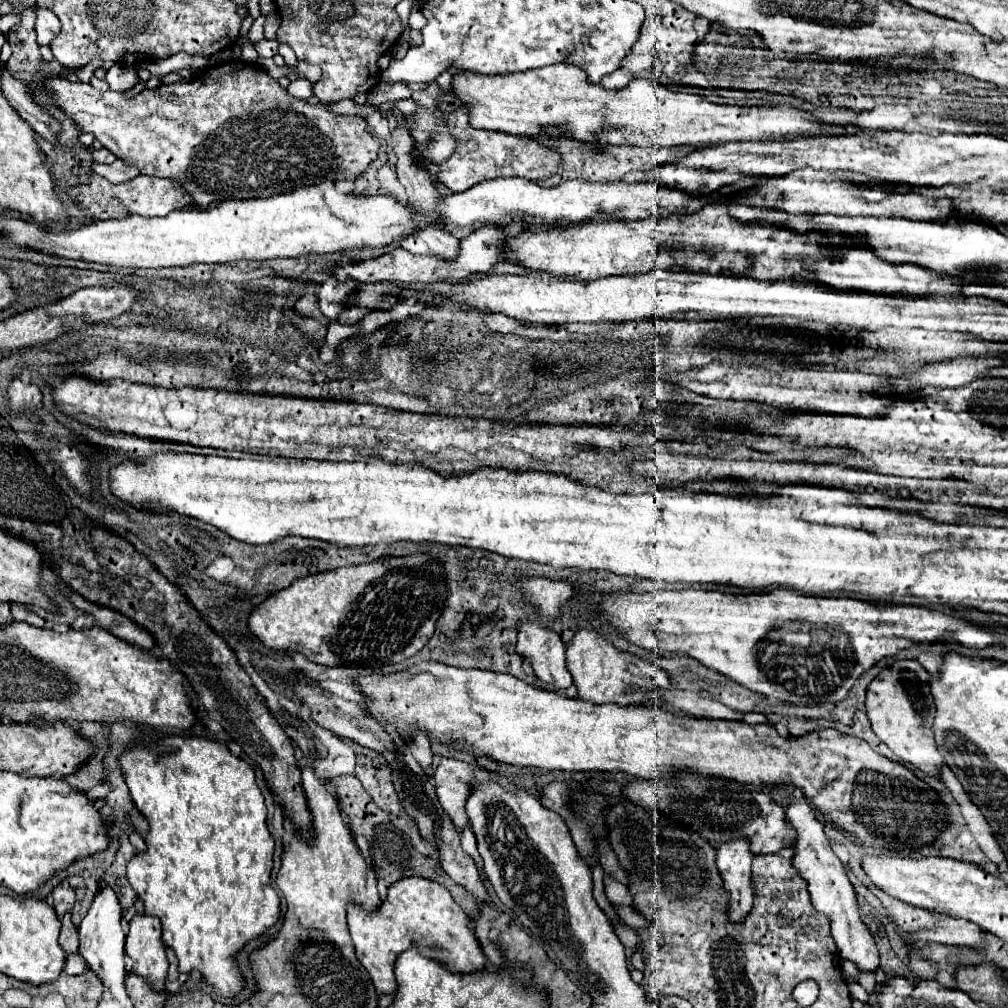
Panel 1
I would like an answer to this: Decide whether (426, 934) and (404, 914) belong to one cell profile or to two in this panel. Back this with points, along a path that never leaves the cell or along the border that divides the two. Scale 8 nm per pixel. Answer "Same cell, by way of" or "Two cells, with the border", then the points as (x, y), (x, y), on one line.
Same cell, by way of (415, 918)

